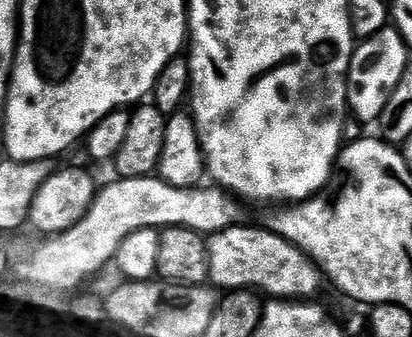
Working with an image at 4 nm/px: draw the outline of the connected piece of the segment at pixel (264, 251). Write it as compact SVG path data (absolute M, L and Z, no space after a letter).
M236 223L220 233L211 234L207 238L207 243L208 275L211 284L217 290L251 290L268 299L312 299L320 289L320 281L322 282L320 268L300 248L290 244L287 239L267 227L251 229L248 225Z

